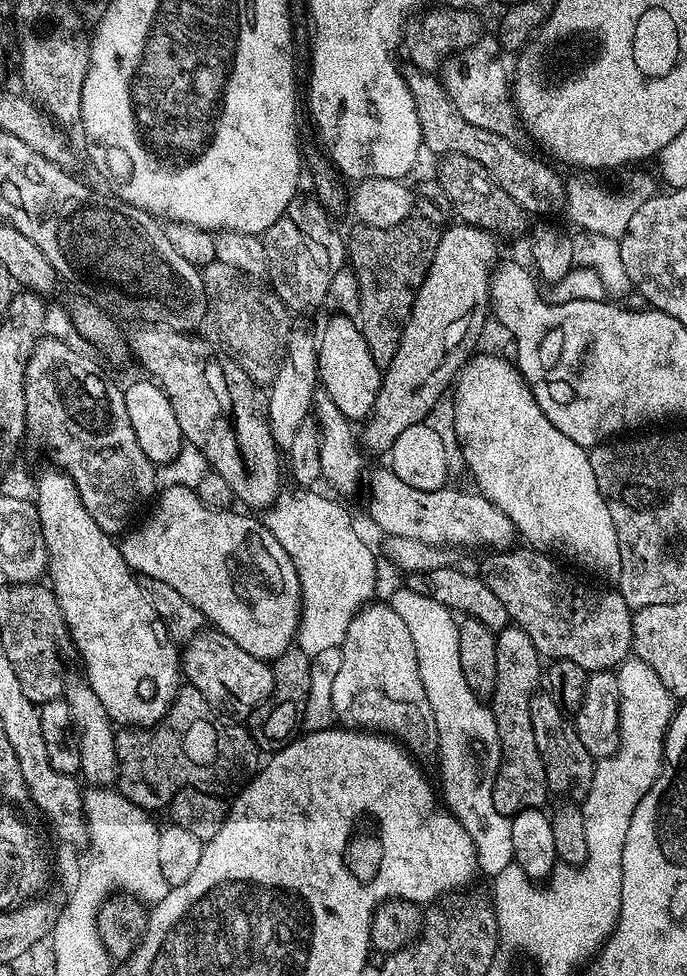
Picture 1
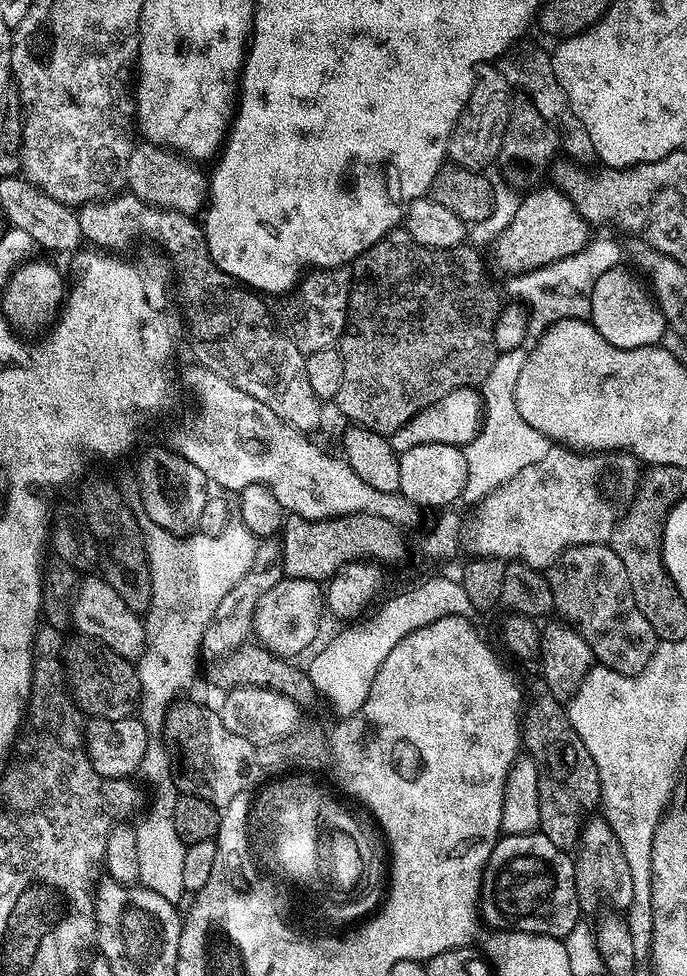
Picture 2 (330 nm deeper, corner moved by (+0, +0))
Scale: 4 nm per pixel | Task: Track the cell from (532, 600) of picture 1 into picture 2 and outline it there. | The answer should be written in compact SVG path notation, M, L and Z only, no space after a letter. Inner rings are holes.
M587 544L568 548L552 565L547 578L554 594L553 609L557 613L560 611L564 615L561 617L580 633L580 637L590 646L593 657L603 667L623 676L637 676L648 665L658 641L650 622L646 622L642 610L638 610L638 602L634 602L634 590L630 590L630 577L626 575L626 566L622 566L622 558L614 554L611 546Z

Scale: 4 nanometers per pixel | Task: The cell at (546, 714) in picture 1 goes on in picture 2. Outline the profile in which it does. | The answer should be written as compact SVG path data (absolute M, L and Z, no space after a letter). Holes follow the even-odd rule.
M602 818L591 819L580 834L580 844L574 863L576 865L576 893L581 913L600 912L603 908L613 908L623 913L632 907L634 898L634 878L630 874L628 859L614 838L614 830Z

